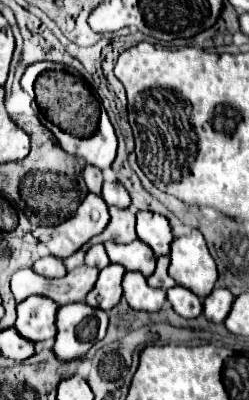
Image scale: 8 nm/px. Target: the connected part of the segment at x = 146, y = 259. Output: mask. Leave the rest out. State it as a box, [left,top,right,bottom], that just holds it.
[104,239,156,277]

